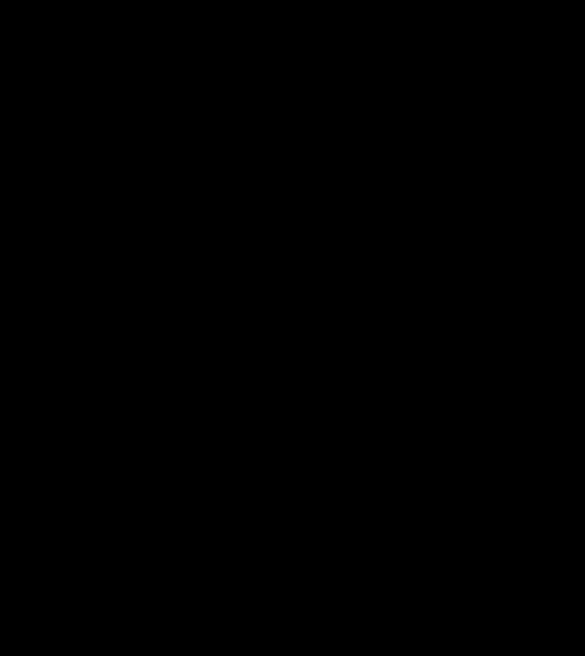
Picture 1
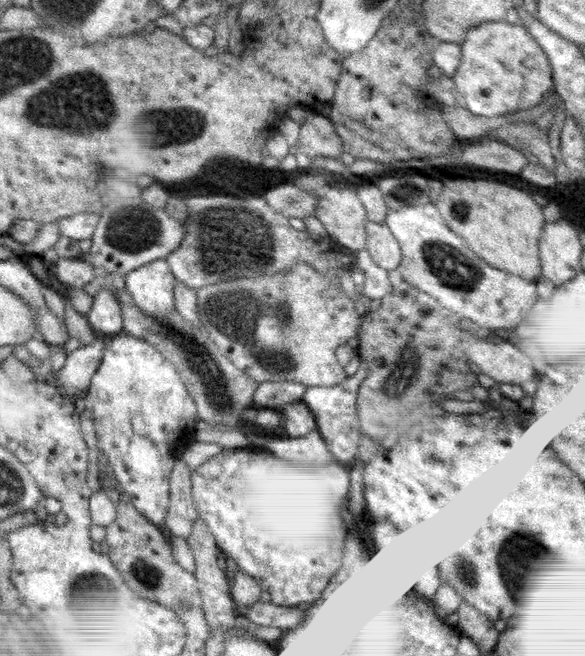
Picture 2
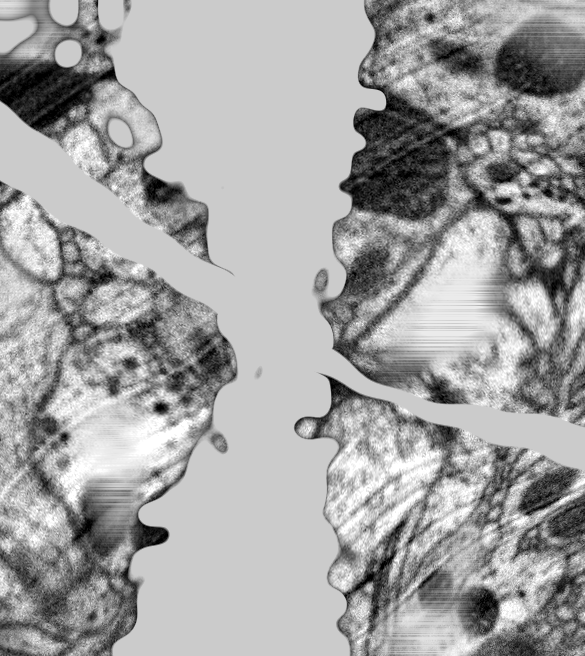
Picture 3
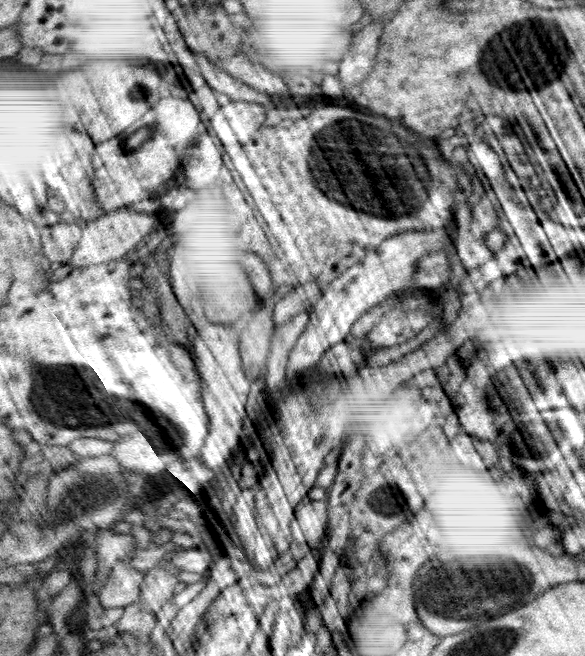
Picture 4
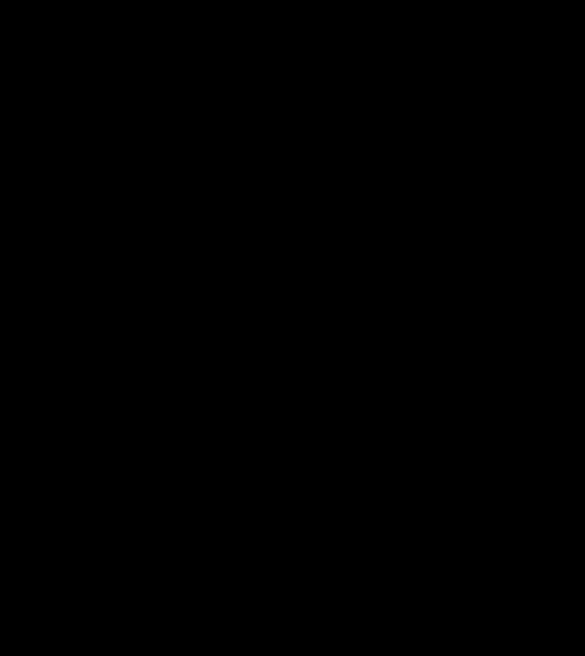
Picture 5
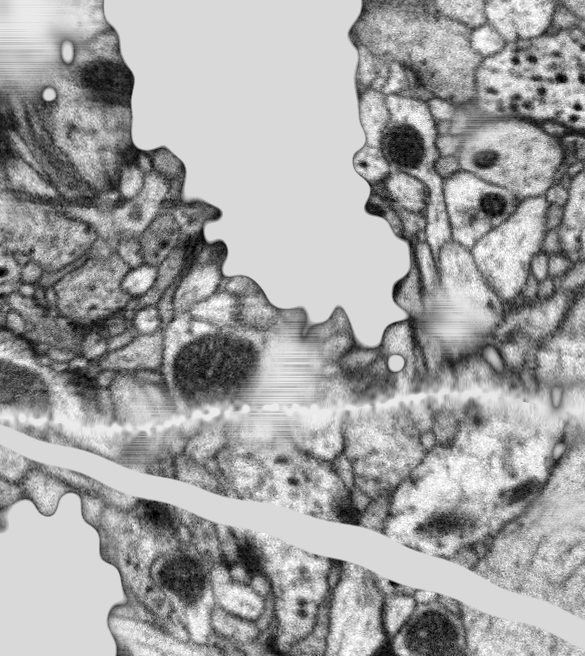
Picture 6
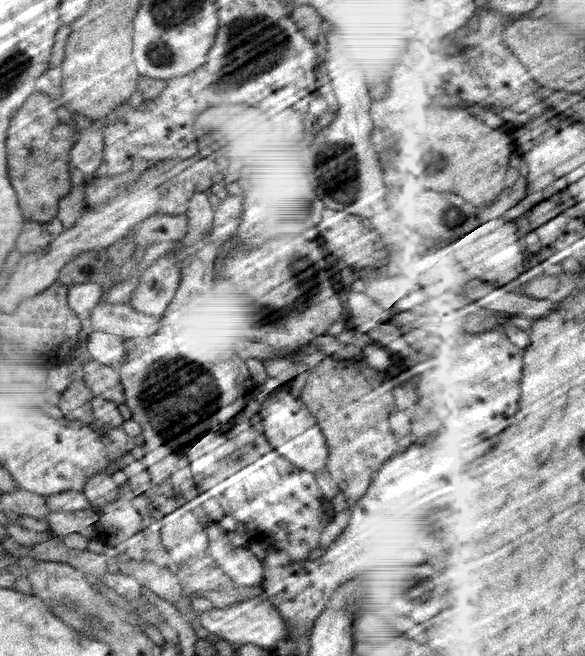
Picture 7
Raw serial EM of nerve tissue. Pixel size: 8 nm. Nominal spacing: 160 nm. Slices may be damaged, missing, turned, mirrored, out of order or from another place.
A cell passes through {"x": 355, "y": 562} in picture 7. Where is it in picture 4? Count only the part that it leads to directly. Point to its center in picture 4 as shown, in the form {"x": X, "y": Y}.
{"x": 64, "y": 360}

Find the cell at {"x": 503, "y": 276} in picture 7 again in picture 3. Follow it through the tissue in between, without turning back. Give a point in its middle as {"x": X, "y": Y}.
{"x": 83, "y": 152}

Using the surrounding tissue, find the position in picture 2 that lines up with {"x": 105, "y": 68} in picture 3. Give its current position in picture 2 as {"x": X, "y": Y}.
{"x": 533, "y": 181}

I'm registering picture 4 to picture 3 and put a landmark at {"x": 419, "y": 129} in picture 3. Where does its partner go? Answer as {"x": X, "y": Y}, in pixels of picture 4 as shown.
{"x": 397, "y": 133}

